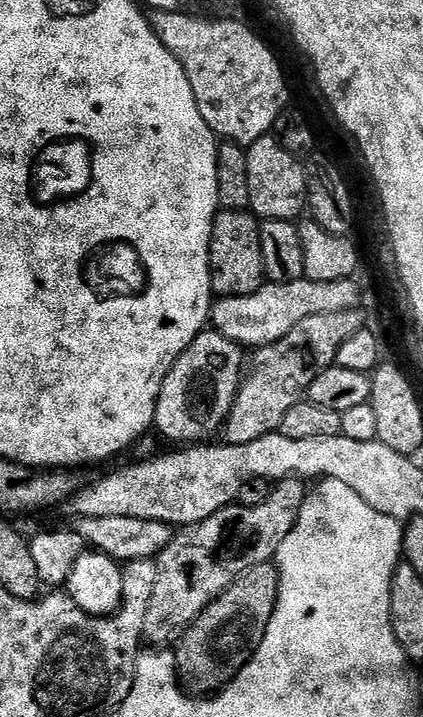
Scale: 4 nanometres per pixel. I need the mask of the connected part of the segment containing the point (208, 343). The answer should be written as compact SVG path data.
M205 330L198 338L194 338L192 345L180 355L178 362L174 362L170 374L164 379L160 397L156 399L155 431L160 431L168 440L177 440L177 445L180 446L196 446L201 442L211 441L211 436L223 429L236 402L236 394L242 383L240 352L242 353L241 345L230 342L230 338L215 330Z

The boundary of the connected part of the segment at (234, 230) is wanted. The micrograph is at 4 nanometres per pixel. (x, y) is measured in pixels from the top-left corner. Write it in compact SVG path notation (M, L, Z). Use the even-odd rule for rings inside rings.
M217 211L210 242L212 290L217 297L254 294L266 283L260 241L260 220L251 211Z

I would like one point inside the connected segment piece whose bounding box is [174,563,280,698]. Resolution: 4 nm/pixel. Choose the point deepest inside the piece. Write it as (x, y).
(213, 650)

